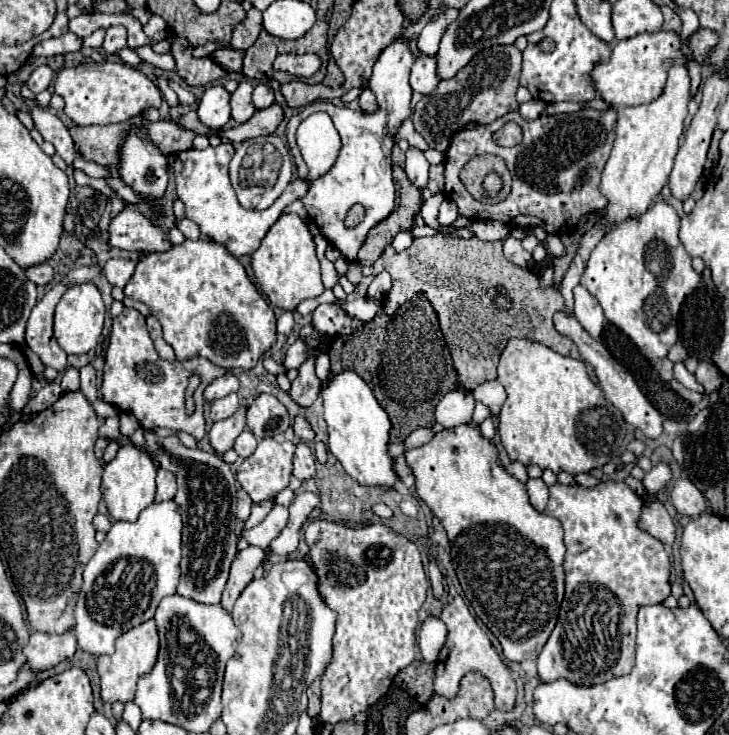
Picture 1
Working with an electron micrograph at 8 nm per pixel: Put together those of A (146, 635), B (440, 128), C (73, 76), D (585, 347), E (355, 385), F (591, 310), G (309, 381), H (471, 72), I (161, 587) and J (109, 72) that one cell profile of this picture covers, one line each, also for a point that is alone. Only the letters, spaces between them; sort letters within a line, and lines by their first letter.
A
B H
C J
D
E
F
G
I

